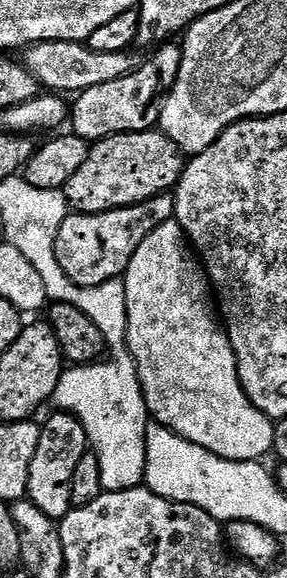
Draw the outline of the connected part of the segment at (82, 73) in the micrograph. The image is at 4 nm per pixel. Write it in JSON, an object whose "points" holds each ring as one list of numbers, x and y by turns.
{"points":[[41,41,38,45,28,46,24,53,25,70,36,79,42,90,52,91,57,95,76,95,91,87,99,87,99,83,123,79,128,73,134,73,139,64,136,52,91,51,88,44,80,41]]}

